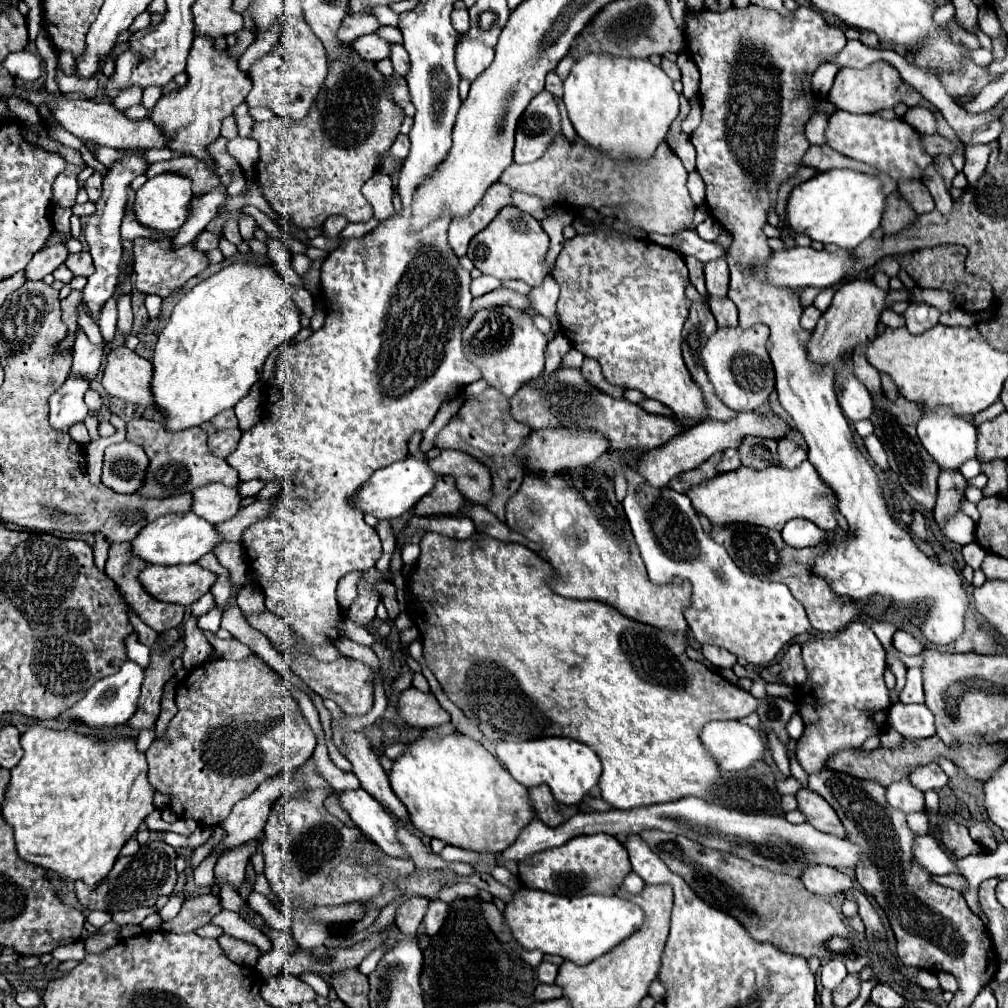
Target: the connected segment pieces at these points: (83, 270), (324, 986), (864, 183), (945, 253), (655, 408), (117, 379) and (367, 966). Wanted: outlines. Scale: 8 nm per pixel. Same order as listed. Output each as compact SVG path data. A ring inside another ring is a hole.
M79 252L79 254L69 254L67 256L67 268L75 274L75 276L91 276L95 272L93 268L93 260L89 252Z
M304 973L300 978L309 984L318 995L328 997L329 995L329 985L320 976L313 973Z
M825 170L791 190L785 214L793 232L807 234L821 244L845 244L839 248L855 248L879 228L883 210L885 196L881 192L881 182L875 176L855 170Z
M941 244L941 246L923 248L923 250L917 250L913 254L901 256L901 268L917 282L919 288L947 290L947 292L963 298L963 310L967 310L967 312L983 312L993 302L993 290L985 280L981 280L977 276L971 276L965 270L965 258L967 258L967 248L965 246Z
M646 398L640 403L640 406L648 412L659 415L672 416L673 412L657 400Z
M127 346L111 348L107 354L107 364L103 370L103 388L109 396L139 404L153 406L149 382L153 376L153 366L149 360L137 356Z
M379 946L379 948L375 948L363 962L361 962L361 966L359 966L359 970L367 976L367 974L371 974L373 970L375 970L375 966L377 966L377 962L381 960L381 956L385 954L385 946Z

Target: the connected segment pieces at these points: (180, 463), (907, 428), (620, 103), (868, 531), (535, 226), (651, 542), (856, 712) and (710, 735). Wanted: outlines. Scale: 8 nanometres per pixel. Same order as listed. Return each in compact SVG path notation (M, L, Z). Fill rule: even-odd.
M135 418L127 424L127 440L141 444L149 456L147 480L145 480L145 486L137 494L153 496L153 498L167 498L175 494L193 492L195 488L209 484L209 482L221 482L225 486L239 484L239 476L235 468L231 468L223 458L209 452L207 432L203 432L201 428L167 432L161 426L161 422L153 422L147 418Z
M883 394L879 398L873 398L875 402L875 412L871 416L871 422L875 424L875 436L881 440L887 456L889 456L889 466L891 470L899 476L899 482L903 490L923 506L923 510L933 512L935 500L937 500L937 478L941 468L931 460L931 456L925 452L921 446L915 426L921 420L921 408L913 402L907 404L903 396L899 396L895 402L889 402Z
M587 54L573 64L571 74L565 80L563 102L581 140L597 150L609 152L613 158L627 160L647 160L647 156L653 156L655 148L665 140L671 122L679 114L679 94L673 90L673 80L659 66L649 60L615 58L607 54Z
M749 4L747 8L731 6L723 14L705 8L689 10L685 16L685 36L689 54L701 72L699 100L703 106L703 120L691 132L691 142L697 150L697 172L701 174L707 186L705 200L713 218L719 220L723 228L733 236L733 242L727 250L727 264L731 272L729 298L739 310L741 328L751 328L759 322L771 328L767 350L775 368L779 402L791 414L809 446L807 460L819 472L823 482L829 488L833 488L838 498L838 509L849 522L847 540L827 540L827 550L815 558L811 570L817 576L825 578L835 594L851 596L859 602L867 602L871 594L887 596L895 602L895 606L901 608L907 608L919 600L927 600L931 610L925 622L921 624L921 632L933 644L951 644L957 640L957 636L961 636L965 610L971 608L969 596L961 584L959 574L955 572L955 568L935 564L935 560L925 556L915 546L907 528L901 528L891 518L883 500L879 478L873 466L857 450L849 422L845 420L837 404L835 372L831 368L819 368L807 360L807 342L811 338L811 332L799 326L803 308L799 304L799 296L795 294L797 290L769 286L755 278L755 268L771 256L767 236L763 234L763 226L767 224L767 212L775 208L779 184L791 178L803 166L801 158L809 148L809 140L805 138L805 124L813 114L815 100L815 94L811 90L811 74L817 70L817 66L825 62L827 56L837 54L847 44L847 38L839 28L829 26L821 18L821 14L811 6L799 6L791 16L781 16L775 10L759 8L755 4Z
M507 206L495 216L495 220L483 232L475 236L475 240L471 240L467 256L473 260L475 268L481 270L483 274L495 276L499 280L507 278L523 280L525 284L535 288L541 286L543 278L549 274L545 262L547 250L549 250L549 236L541 228L541 224L531 214L525 214L515 206Z
M625 470L627 478L627 496L623 500L623 510L627 514L627 520L631 524L635 542L641 550L641 558L647 566L649 580L653 584L667 584L675 578L689 582L693 590L691 606L685 610L685 620L689 624L689 630L693 632L693 638L699 644L715 644L719 648L725 648L733 652L735 656L745 658L749 664L755 666L767 666L773 662L773 658L781 652L785 644L789 644L795 636L801 634L815 634L811 628L805 608L801 602L793 598L789 588L781 582L763 582L753 574L741 572L731 556L725 552L723 546L715 544L713 538L709 538L699 522L697 512L691 508L691 500L685 494L679 494L671 488L651 488L643 484L643 478L635 470Z
M851 622L837 638L823 638L815 642L803 644L803 664L807 670L805 682L805 698L813 704L819 720L815 724L807 724L803 736L797 740L797 760L807 774L821 772L827 768L827 760L841 750L859 748L869 736L877 734L887 726L887 712L891 708L889 690L883 682L883 672L887 668L885 650L871 632L871 628L863 622Z
M737 720L705 724L701 744L721 770L745 770L765 754L765 736Z

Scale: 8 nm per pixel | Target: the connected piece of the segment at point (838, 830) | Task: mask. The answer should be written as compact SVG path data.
M801 788L797 794L797 804L799 804L799 812L807 818L807 822L815 828L819 828L821 832L829 832L835 836L847 836L847 830L843 828L839 816L835 814L835 810L823 800L819 798L819 794Z

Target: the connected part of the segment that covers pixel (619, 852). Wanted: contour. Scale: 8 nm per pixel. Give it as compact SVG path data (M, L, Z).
M611 834L577 836L559 848L537 852L519 862L519 880L523 882L523 886L545 890L559 896L585 896L585 894L611 896L613 890L623 882L623 878L629 872L631 862L627 850Z

